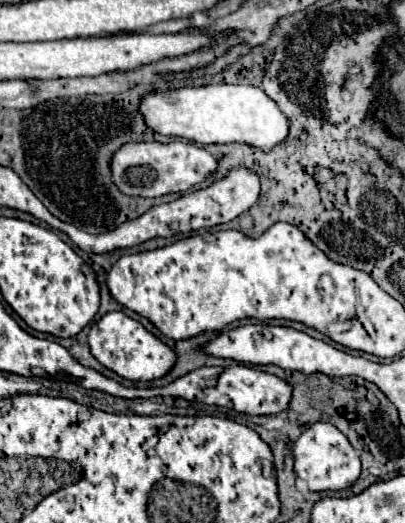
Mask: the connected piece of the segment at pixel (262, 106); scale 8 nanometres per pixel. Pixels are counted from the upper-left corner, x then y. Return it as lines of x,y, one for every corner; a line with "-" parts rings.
213,84
213,86
201,86
201,88
179,88
171,92
157,92
147,94
141,100
139,112
143,114
147,126
159,134
167,136
179,136
185,140
195,140
199,144
249,144
259,150
271,150
273,146
279,146
289,136
289,118
281,114
279,106
261,90
255,86
239,86
239,84

